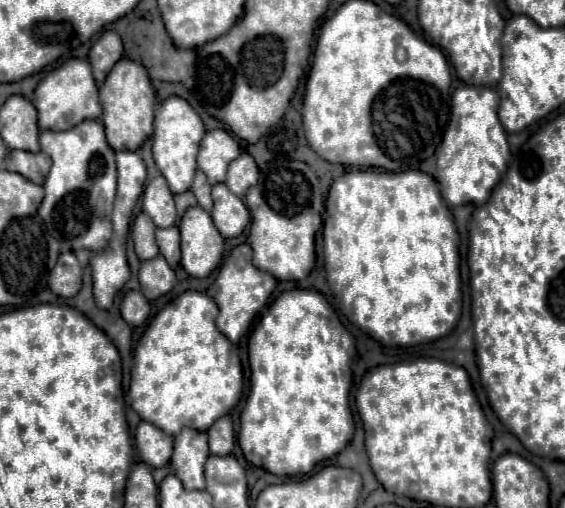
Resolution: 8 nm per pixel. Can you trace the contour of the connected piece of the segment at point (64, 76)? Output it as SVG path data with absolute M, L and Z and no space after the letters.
M70 58L60 68L52 70L34 92L34 106L38 110L38 126L42 130L70 130L74 124L80 124L88 118L98 118L102 114L100 102L98 102L98 86L94 82L94 76L90 72L88 60L82 58Z

